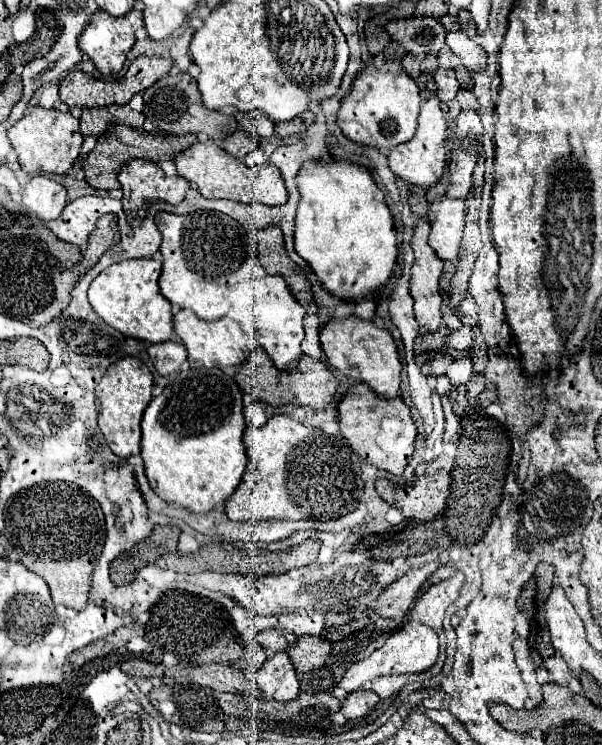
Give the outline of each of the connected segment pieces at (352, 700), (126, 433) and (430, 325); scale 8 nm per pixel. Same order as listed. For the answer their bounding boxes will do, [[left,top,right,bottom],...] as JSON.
[[341,691,379,719],[95,357,153,459],[411,221,443,333]]

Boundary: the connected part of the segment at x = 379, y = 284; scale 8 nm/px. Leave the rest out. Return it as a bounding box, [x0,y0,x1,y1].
[295,161,397,301]

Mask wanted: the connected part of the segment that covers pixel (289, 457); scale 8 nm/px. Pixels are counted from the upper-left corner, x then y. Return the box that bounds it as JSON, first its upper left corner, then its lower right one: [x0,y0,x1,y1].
[225,415,363,521]

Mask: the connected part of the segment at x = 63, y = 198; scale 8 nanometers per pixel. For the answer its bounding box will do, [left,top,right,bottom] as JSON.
[21,175,67,221]

